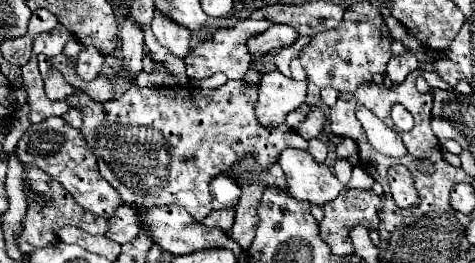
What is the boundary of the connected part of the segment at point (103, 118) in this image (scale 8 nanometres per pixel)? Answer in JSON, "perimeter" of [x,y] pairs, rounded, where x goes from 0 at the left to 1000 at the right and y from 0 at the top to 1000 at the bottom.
{"perimeter":[[[480,308],[476,323],[459,338],[417,338],[417,331],[295,331],[274,323],[274,338],[253,361],[248,376],[206,392],[189,369],[173,361],[173,506],[194,567],[194,582],[206,597],[206,635],[215,673],[227,696],[240,696],[253,749],[269,779],[291,787],[341,787],[345,772],[366,772],[383,795],[392,795],[413,840],[425,840],[446,802],[446,757],[442,757],[442,688],[446,673],[476,658],[484,627],[493,627],[514,582],[539,589],[543,620],[564,643],[577,612],[585,612],[594,567],[602,559],[627,559],[644,567],[648,536],[636,529],[619,490],[602,483],[598,468],[585,483],[552,483],[543,468],[543,445],[535,437],[535,392],[543,384],[543,331],[526,331],[522,316]]]}

